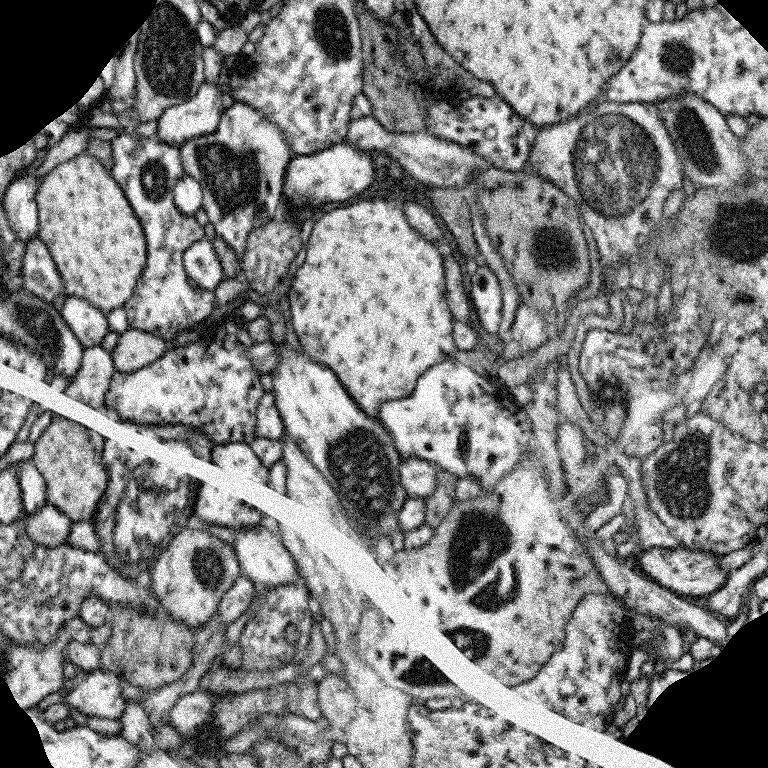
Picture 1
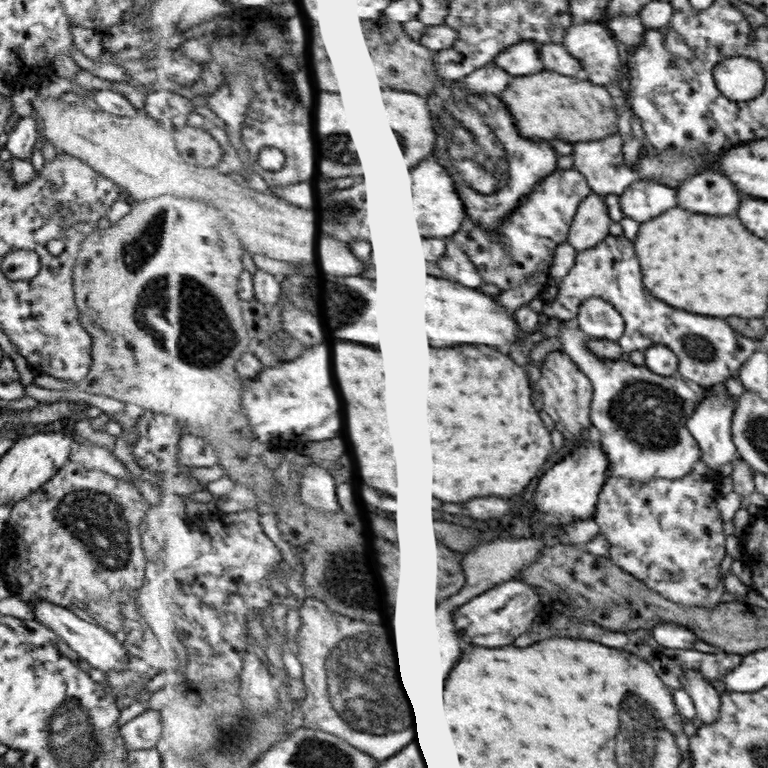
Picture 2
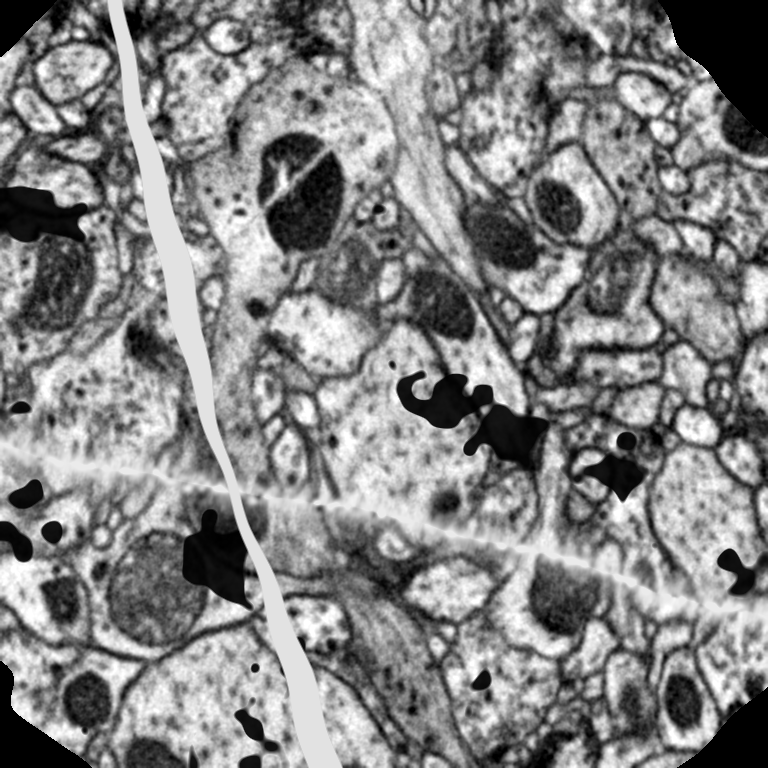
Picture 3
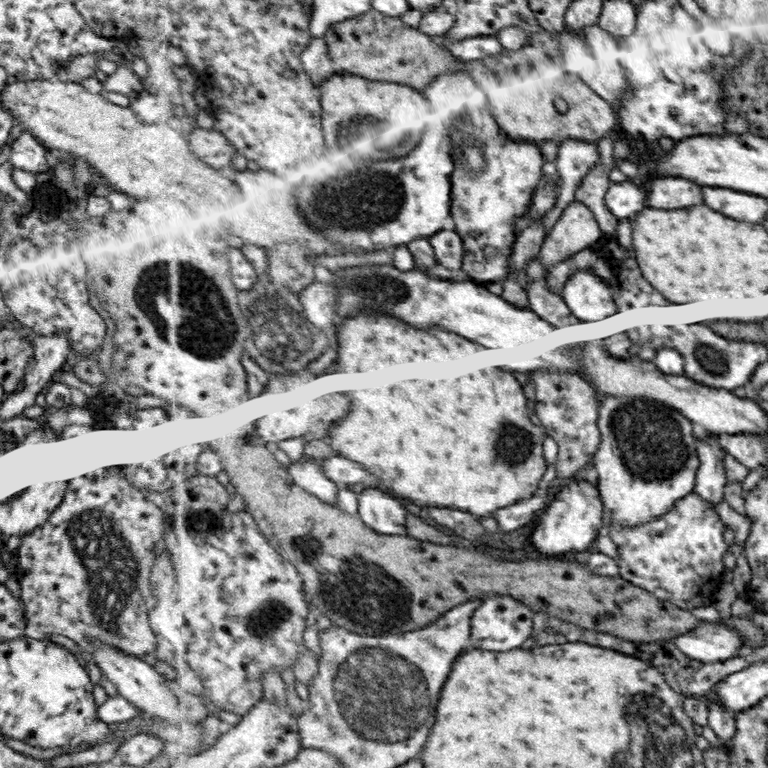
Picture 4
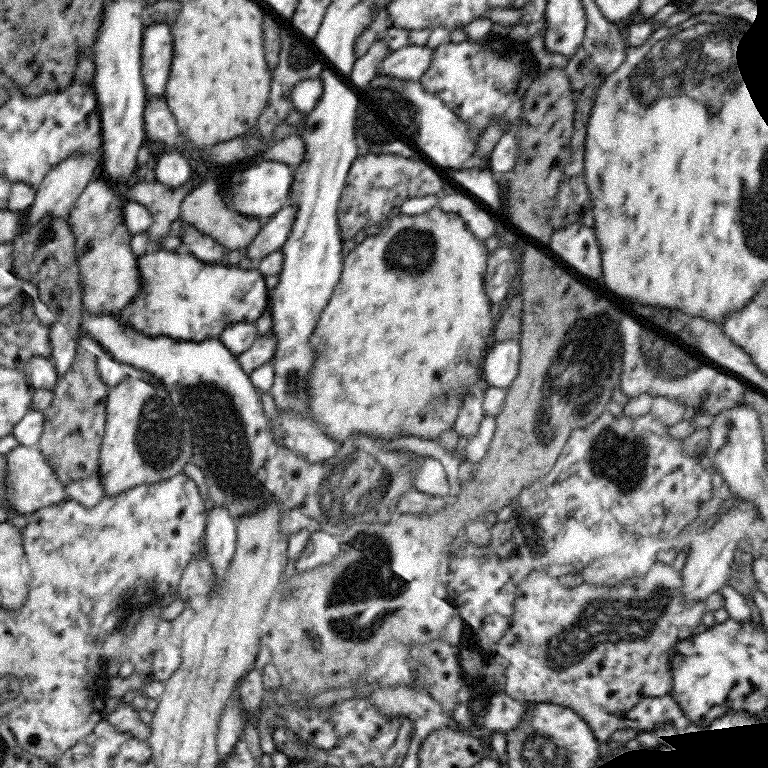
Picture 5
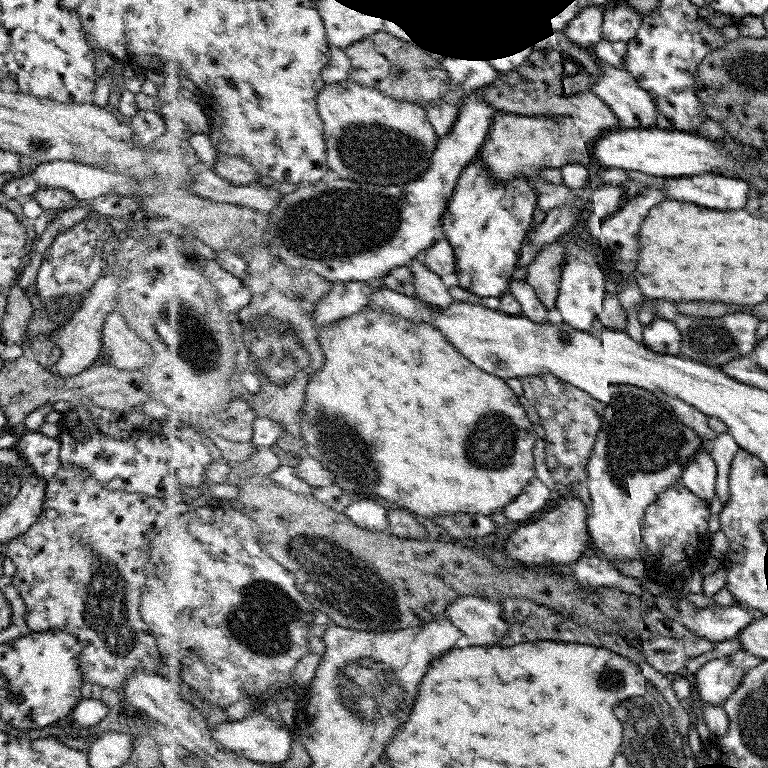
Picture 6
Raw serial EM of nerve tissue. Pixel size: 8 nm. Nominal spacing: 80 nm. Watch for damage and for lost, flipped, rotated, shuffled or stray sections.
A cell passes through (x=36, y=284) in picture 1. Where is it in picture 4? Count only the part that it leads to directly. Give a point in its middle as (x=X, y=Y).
(x=668, y=194)

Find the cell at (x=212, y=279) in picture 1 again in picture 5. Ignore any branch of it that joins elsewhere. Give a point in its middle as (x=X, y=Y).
(x=260, y=189)

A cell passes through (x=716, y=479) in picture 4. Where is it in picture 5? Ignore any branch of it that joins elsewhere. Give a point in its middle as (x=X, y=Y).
(x=412, y=61)

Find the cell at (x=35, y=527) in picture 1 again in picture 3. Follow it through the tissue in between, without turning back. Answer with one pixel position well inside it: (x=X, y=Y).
(x=700, y=243)

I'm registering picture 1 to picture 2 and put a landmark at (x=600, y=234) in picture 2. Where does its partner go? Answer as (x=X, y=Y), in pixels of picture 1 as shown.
(x=143, y=333)

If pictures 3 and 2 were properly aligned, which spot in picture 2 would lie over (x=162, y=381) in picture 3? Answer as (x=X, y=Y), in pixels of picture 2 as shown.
(x=237, y=530)

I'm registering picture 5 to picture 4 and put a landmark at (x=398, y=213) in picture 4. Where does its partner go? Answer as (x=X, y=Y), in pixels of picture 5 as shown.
(x=217, y=388)

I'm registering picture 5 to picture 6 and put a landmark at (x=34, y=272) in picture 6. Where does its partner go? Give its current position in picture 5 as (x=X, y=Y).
(x=329, y=754)

